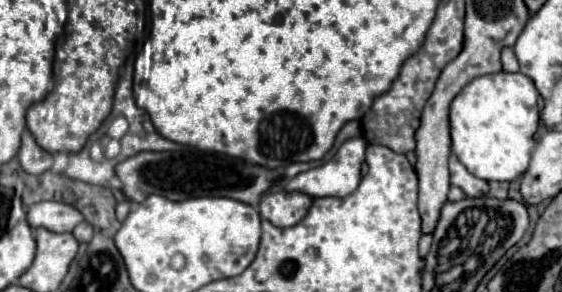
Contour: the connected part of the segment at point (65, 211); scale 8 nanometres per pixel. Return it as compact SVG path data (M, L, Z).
M38 202L28 206L28 222L32 228L48 228L52 232L72 232L84 216L64 202Z

